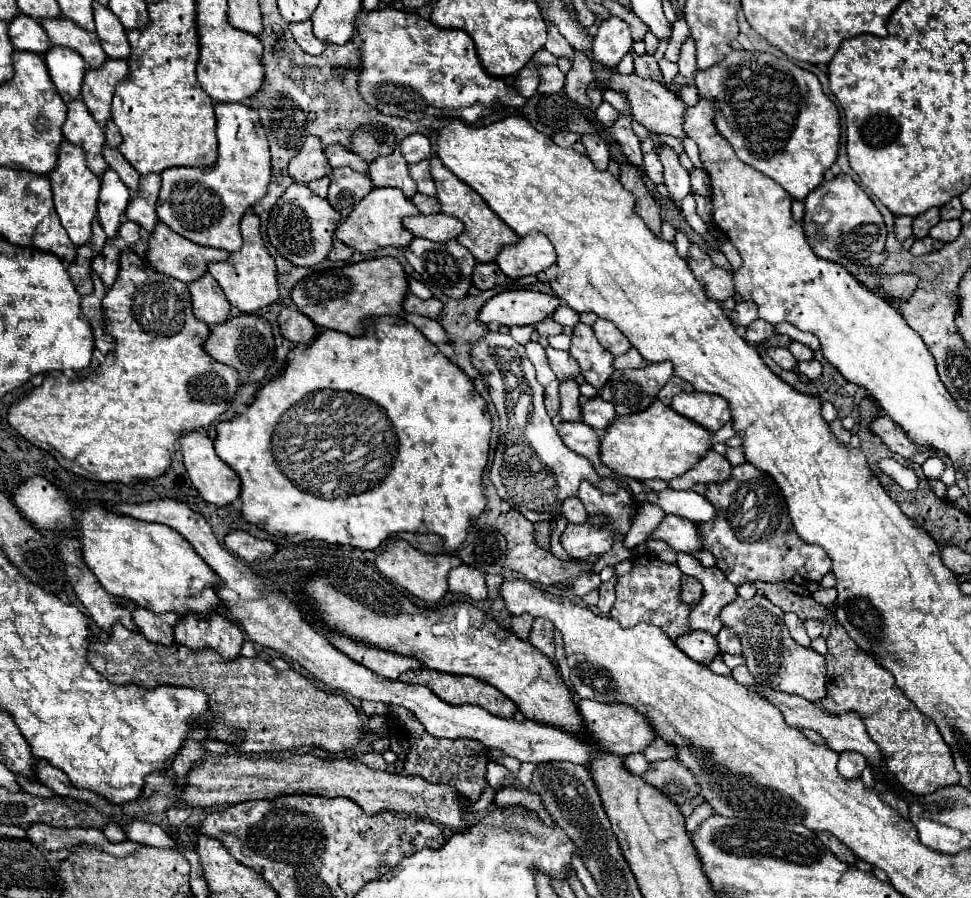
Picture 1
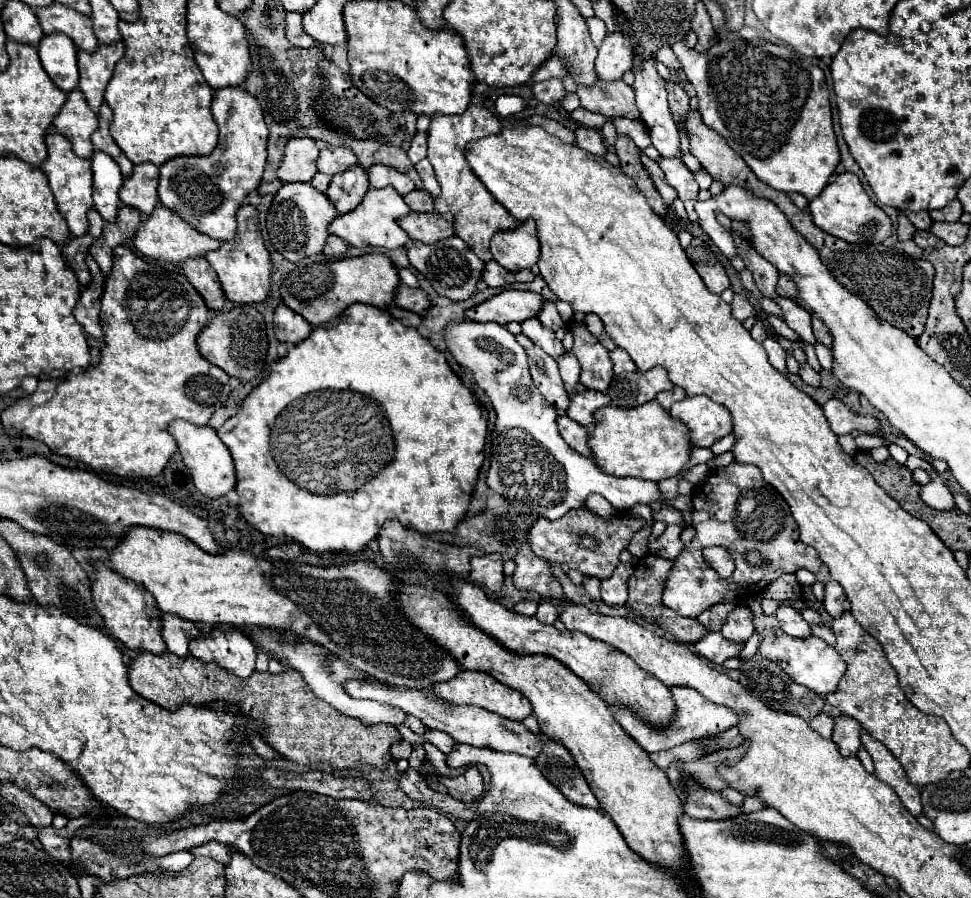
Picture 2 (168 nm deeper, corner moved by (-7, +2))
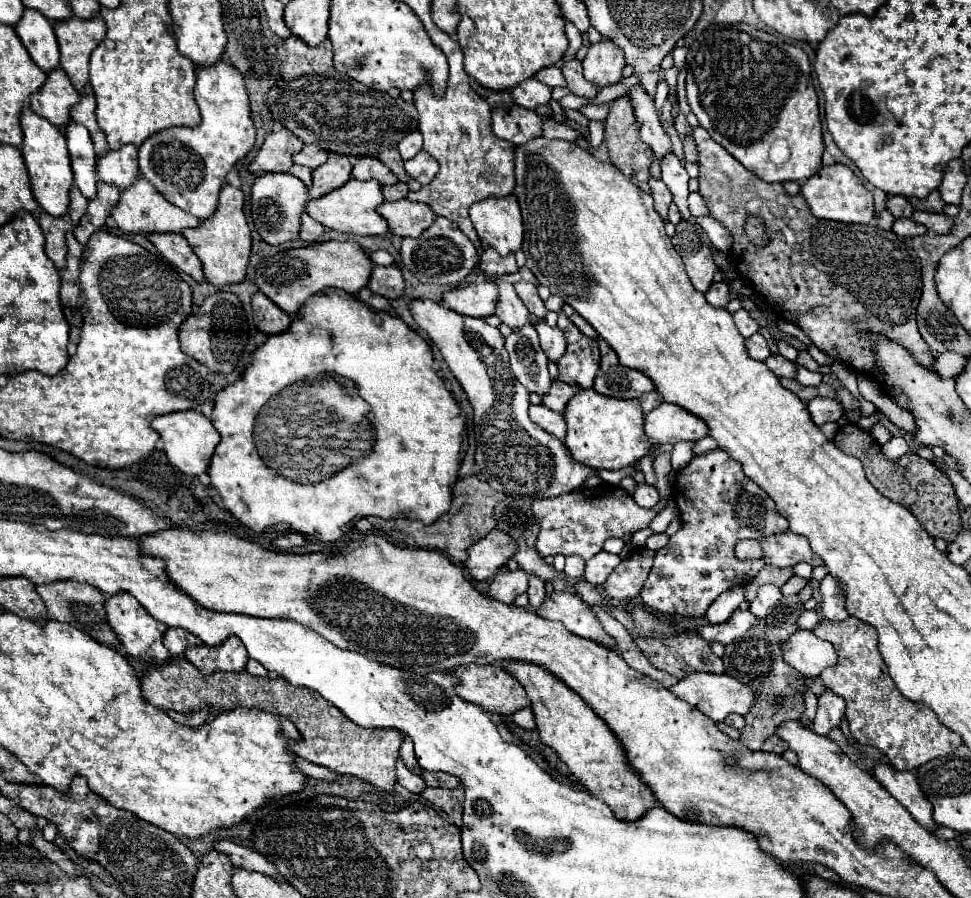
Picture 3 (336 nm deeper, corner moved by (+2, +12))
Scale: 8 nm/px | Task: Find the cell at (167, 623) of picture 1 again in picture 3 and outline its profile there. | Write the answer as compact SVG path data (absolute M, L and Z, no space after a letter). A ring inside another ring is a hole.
M169 628L167 634L165 634L165 638L163 638L163 642L165 642L165 648L167 648L175 658L181 658L187 648L191 648L191 646L201 646L201 644L203 644L197 636L185 632L183 628Z

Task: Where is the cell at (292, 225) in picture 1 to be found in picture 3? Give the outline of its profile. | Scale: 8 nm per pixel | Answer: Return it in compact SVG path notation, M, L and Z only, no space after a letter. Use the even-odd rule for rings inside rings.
M287 172L257 176L251 188L251 218L255 230L267 244L283 244L287 240L293 240L299 234L301 228L299 222L301 222L301 214L305 212L307 200L311 200L311 196L305 184Z

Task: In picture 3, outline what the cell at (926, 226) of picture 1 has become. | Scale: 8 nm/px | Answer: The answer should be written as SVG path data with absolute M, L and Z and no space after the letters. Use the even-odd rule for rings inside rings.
M889 196L889 198L887 198L887 210L889 210L895 218L903 218L903 216L911 216L911 214L913 214L911 204L909 204L903 196Z

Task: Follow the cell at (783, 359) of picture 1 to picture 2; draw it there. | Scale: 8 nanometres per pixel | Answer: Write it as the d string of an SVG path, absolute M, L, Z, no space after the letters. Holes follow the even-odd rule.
M768 338L762 346L764 346L766 352L768 352L770 364L772 364L778 372L786 374L786 350L784 350L776 340L772 340L772 338Z

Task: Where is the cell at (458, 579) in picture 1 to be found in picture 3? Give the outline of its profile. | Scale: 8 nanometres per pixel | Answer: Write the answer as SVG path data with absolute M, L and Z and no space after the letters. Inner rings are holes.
M495 528L473 546L469 546L469 558L465 562L465 568L475 580L489 580L515 556L515 552L515 540L511 540L507 532L499 532Z

